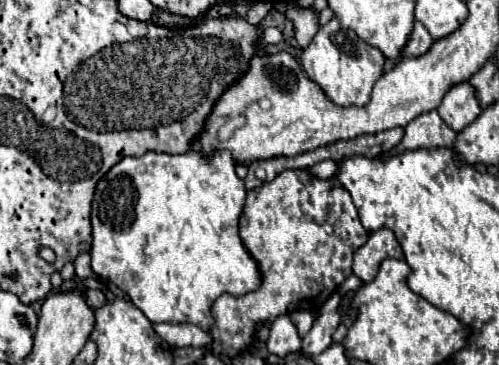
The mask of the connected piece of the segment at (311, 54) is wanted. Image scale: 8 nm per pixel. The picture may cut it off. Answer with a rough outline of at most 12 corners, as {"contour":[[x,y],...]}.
{"contour":[[337,18],[301,66],[335,104],[367,104],[383,54]]}

